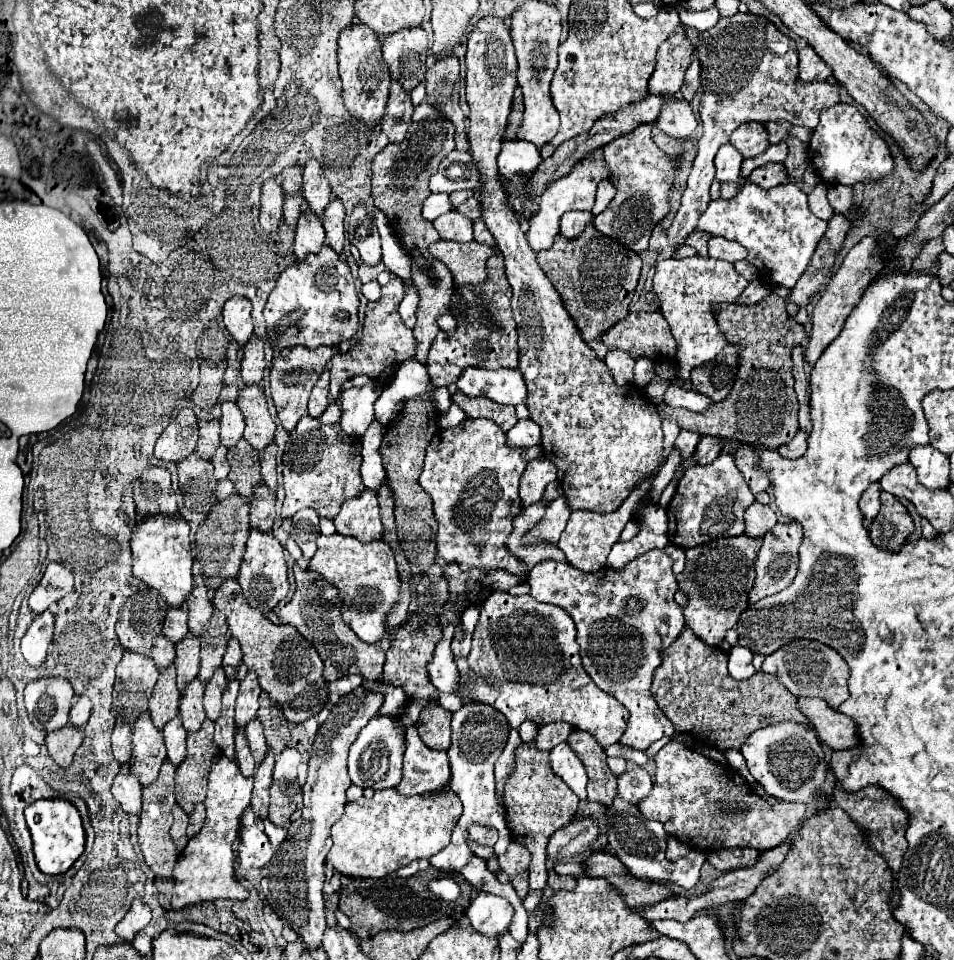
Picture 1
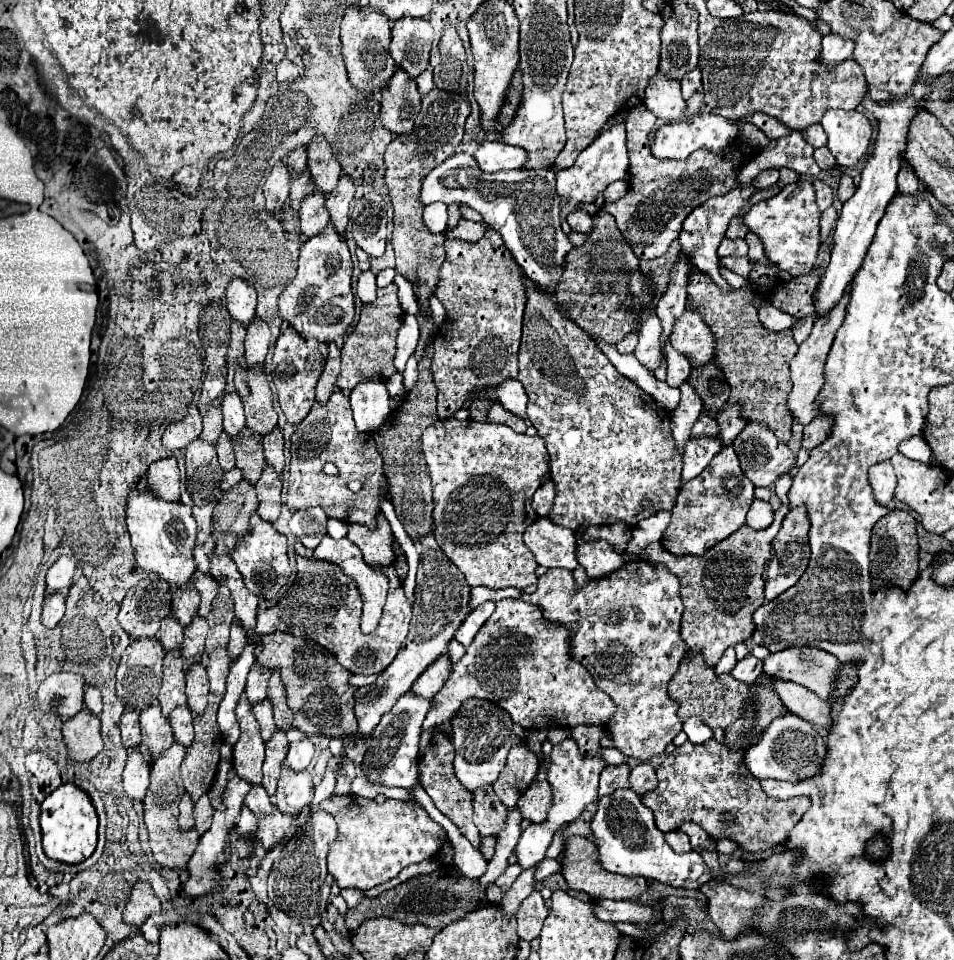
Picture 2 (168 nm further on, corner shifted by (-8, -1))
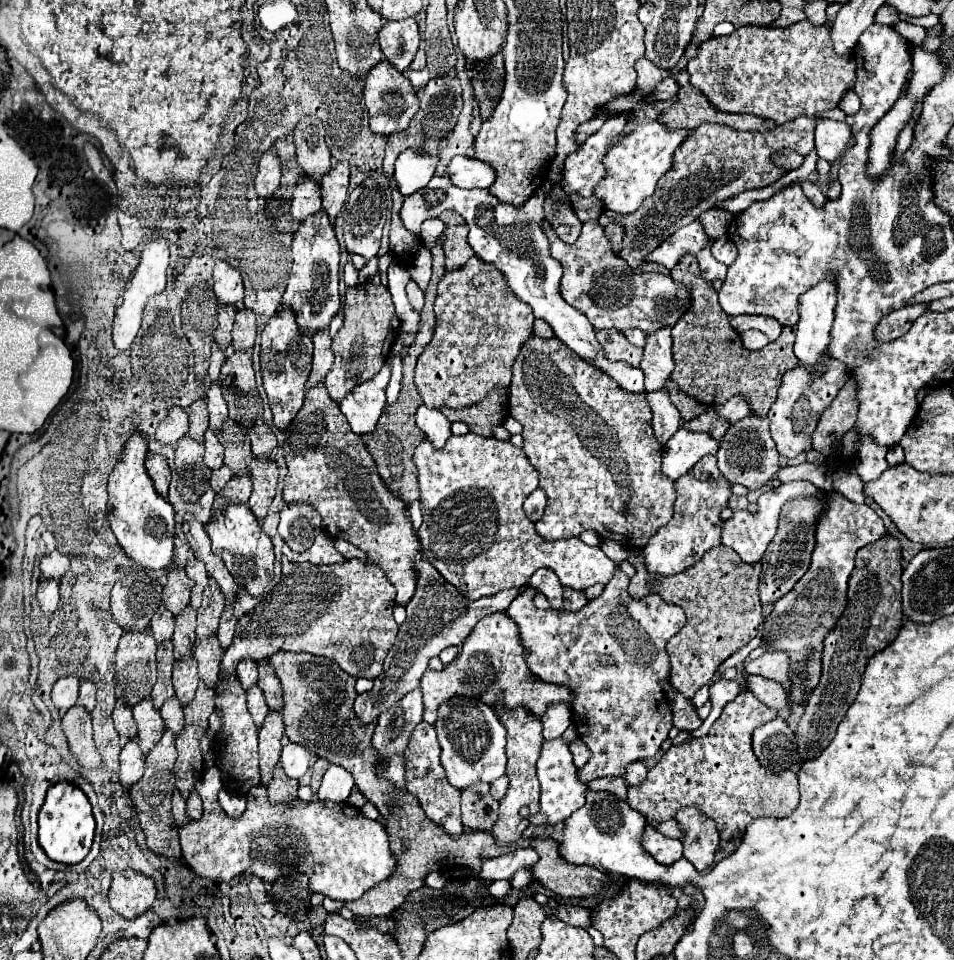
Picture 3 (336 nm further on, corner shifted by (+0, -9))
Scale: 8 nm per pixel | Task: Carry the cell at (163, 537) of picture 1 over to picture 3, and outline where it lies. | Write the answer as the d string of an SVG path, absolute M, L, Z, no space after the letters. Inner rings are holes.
M133 434L125 444L123 456L117 462L115 470L109 476L109 504L107 504L107 520L111 530L115 532L123 552L145 570L167 570L173 564L175 554L175 510L173 506L161 498L151 478L145 470L147 444L139 434Z

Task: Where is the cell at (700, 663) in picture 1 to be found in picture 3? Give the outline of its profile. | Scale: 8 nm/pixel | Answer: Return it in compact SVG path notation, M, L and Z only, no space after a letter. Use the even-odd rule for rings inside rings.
M671 688L667 692L667 698L669 698L671 710L673 710L673 726L677 726L679 730L693 732L703 724L703 720L697 716L695 704L691 700L687 700L685 696L681 696L679 692L675 692L675 688Z

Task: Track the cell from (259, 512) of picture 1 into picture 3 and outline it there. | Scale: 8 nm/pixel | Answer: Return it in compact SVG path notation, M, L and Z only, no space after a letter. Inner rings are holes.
M253 458L249 464L249 472L251 472L251 482L253 482L249 508L253 510L257 520L263 520L267 516L267 510L269 510L271 500L275 496L279 470L273 460Z

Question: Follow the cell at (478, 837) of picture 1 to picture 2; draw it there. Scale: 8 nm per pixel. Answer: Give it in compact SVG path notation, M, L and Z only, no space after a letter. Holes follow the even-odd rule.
M483 786L473 792L473 810L473 822L483 836L497 836L497 832L505 826L507 808L491 786Z

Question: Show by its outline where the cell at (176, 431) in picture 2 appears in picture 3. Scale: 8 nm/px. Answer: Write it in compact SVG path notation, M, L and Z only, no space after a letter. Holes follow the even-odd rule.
M171 408L167 418L157 428L157 440L163 446L175 446L189 432L189 418L183 408Z

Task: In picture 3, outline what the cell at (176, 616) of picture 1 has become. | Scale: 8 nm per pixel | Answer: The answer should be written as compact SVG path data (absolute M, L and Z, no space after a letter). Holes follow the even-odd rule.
M173 568L169 572L169 580L163 588L163 604L169 608L169 612L179 616L185 610L185 606L189 604L191 588L193 588L193 582L187 578L183 570Z

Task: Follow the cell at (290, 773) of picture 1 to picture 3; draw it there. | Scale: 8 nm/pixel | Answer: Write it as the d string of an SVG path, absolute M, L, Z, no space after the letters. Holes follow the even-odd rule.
M285 744L281 752L281 766L289 778L301 778L309 768L309 750L299 744Z

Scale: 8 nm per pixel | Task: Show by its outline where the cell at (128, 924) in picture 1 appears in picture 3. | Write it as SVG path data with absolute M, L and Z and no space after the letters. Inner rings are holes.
M123 870L113 874L109 902L117 914L121 914L125 920L133 920L151 910L155 892L157 890L151 878L133 870Z

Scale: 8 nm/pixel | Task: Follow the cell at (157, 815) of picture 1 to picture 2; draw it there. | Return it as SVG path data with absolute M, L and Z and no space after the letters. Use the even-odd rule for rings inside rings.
M173 742L169 750L165 750L151 766L151 784L147 788L147 794L143 798L145 804L145 826L149 830L149 846L153 850L155 860L161 866L167 868L185 868L193 850L197 848L199 842L199 832L197 830L183 830L177 824L177 816L179 816L179 800L185 792L183 782L181 782L181 774L179 774L179 766L183 762L185 756L185 748L181 748L179 742Z

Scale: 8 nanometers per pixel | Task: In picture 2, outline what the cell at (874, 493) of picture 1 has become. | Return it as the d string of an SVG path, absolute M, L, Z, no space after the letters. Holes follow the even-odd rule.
M883 460L879 464L873 464L869 468L869 484L873 488L873 494L875 494L875 500L879 504L889 504L891 498L893 498L893 492L895 492L895 486L897 486L897 480L895 480L895 472L893 472L893 466L889 460Z

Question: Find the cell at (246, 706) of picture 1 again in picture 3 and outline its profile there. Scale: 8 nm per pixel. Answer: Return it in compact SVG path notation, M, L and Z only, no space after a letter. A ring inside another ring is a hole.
M241 660L241 664L237 666L237 678L239 678L243 690L253 688L257 684L257 662Z

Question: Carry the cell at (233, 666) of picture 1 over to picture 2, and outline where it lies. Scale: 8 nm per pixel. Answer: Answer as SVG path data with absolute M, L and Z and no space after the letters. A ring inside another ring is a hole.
M235 620L235 622L231 624L231 640L229 640L229 644L227 644L227 650L229 650L231 660L235 660L235 658L239 656L239 652L241 652L241 648L245 648L245 638L247 638L247 632L243 630L241 622Z

